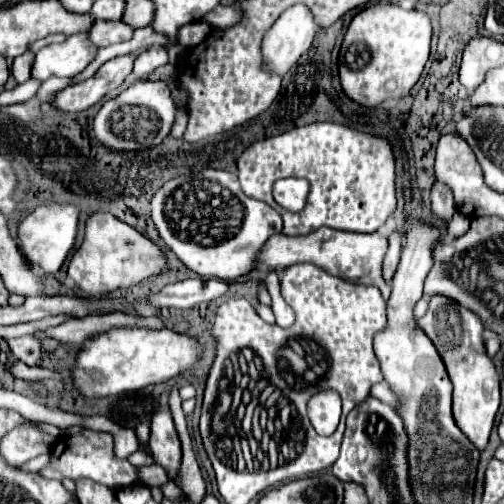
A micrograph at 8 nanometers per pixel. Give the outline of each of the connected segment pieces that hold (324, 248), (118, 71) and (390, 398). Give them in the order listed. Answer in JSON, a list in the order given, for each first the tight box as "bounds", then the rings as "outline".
[{"bounds":[258,227,390,299],"outline":[[[320,227],[318,231],[304,237],[286,237],[286,235],[270,237],[258,259],[262,265],[270,269],[278,265],[290,267],[298,263],[312,263],[328,271],[330,275],[342,277],[346,281],[376,285],[380,287],[382,295],[388,299],[390,285],[382,283],[382,261],[384,261],[386,249],[388,249],[388,239],[380,237],[380,233],[350,233],[350,231],[336,231],[330,227]]]},{"bounds":[54,55,132,113],"outline":[[[132,55],[106,61],[94,77],[60,91],[55,97],[54,108],[66,113],[78,113],[96,105],[108,91],[122,85],[124,77],[132,71],[132,63]]]},{"bounds":[370,381,398,407],"outline":[[[382,381],[382,383],[376,383],[376,385],[370,389],[370,393],[372,393],[374,397],[378,397],[380,401],[392,405],[392,407],[396,407],[396,403],[398,403],[398,399],[394,399],[394,393],[390,391],[390,387],[386,387],[384,381]]]}]

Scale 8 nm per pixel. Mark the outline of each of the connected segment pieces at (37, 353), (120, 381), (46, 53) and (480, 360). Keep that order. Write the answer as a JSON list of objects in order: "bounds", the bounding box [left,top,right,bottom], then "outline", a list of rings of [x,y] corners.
[{"bounds":[8,335,44,367],"outline":[[[22,335],[18,339],[10,339],[8,345],[14,351],[14,355],[22,363],[26,363],[28,367],[36,367],[36,365],[42,363],[44,347],[42,347],[42,341],[36,335]]]},{"bounds":[74,329,202,397],"outline":[[[112,329],[86,345],[76,361],[74,383],[86,397],[106,397],[124,391],[136,391],[152,383],[164,383],[190,371],[202,357],[202,347],[192,335],[172,329]]]},{"bounds":[30,33,98,81],"outline":[[[86,33],[68,37],[64,43],[42,47],[32,63],[30,77],[44,81],[48,77],[74,77],[86,69],[94,59],[98,47],[94,47]]]},{"bounds":[418,297,500,451],"outline":[[[432,297],[428,313],[422,319],[418,319],[418,325],[436,345],[446,365],[446,373],[454,385],[452,413],[456,425],[474,443],[476,449],[484,451],[484,447],[488,445],[490,431],[494,427],[494,417],[500,407],[500,377],[484,349],[482,321],[470,309],[456,305],[446,297]]]}]

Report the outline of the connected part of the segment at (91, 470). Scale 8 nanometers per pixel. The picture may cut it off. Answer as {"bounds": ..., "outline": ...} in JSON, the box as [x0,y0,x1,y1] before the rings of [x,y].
{"bounds":[40,429,136,487],"outline":[[[84,429],[84,433],[70,435],[58,439],[58,443],[52,449],[52,461],[46,469],[40,471],[48,479],[82,479],[88,477],[92,481],[98,481],[106,487],[130,487],[136,481],[136,467],[130,465],[126,459],[114,457],[114,439],[108,433],[98,433]]]}

